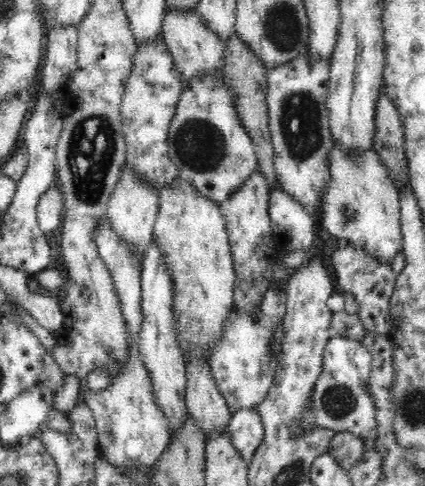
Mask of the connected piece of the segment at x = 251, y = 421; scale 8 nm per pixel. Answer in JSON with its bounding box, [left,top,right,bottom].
[227,408,265,466]

